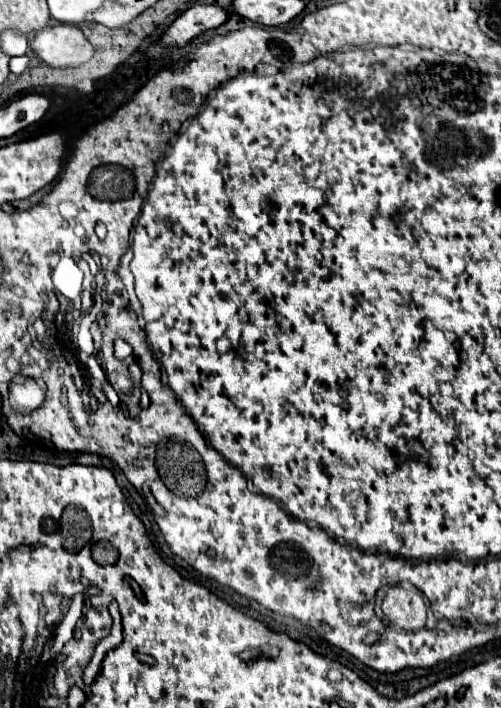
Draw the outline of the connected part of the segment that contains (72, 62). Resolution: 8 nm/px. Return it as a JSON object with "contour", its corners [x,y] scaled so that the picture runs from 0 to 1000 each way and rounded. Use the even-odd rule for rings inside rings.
{"contour":[[[152,35],[88,38],[64,55],[68,75],[100,95],[156,95],[172,89],[188,66]]]}

